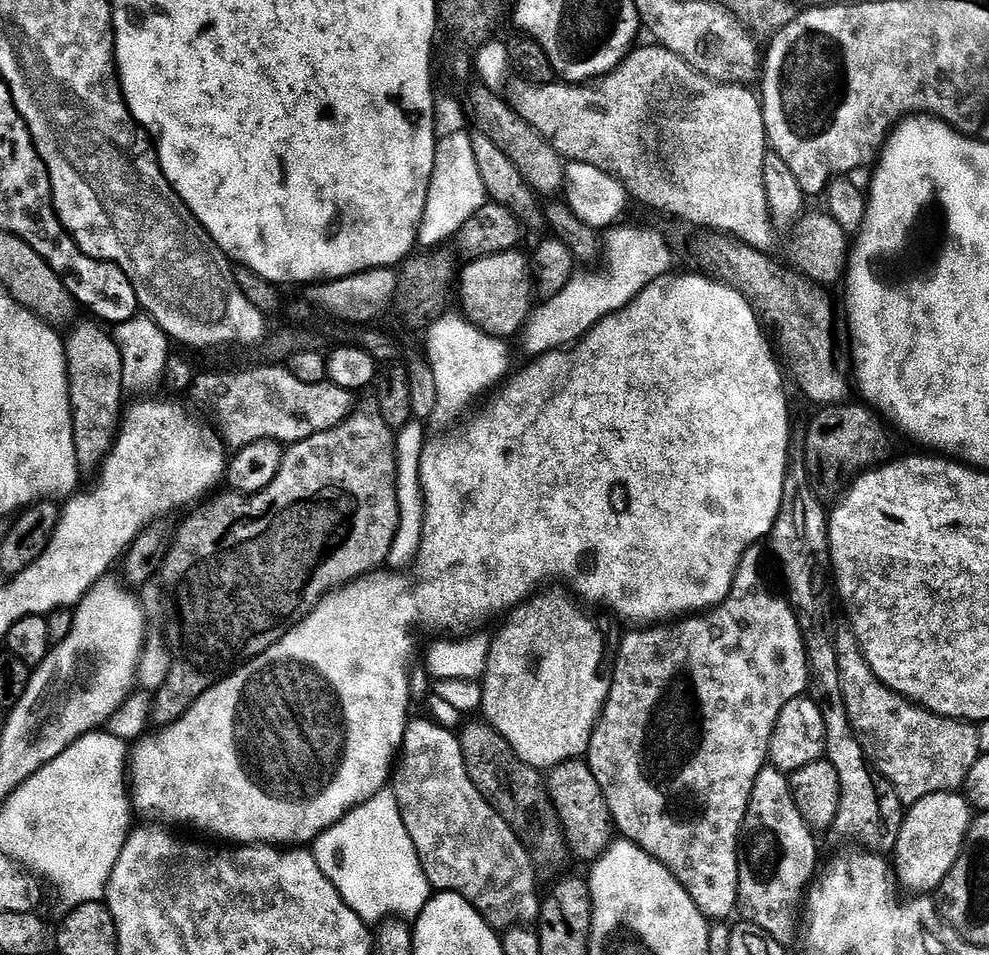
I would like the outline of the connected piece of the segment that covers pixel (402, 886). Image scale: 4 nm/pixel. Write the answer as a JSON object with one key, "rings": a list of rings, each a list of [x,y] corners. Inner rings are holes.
{"rings":[[[381,790],[345,813],[341,820],[331,824],[315,838],[310,851],[315,856],[322,874],[330,878],[334,890],[338,890],[346,906],[358,912],[366,922],[373,922],[372,920],[380,922],[393,914],[404,918],[407,917],[407,912],[410,914],[409,917],[415,918],[427,906],[433,895],[434,889],[422,870],[418,850],[402,822],[396,796],[391,790]]]}

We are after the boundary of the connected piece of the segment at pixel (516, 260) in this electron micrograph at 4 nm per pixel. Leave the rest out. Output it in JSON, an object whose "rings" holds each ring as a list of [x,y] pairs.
{"rings":[[[520,250],[494,253],[473,259],[463,265],[458,276],[460,296],[464,299],[463,313],[484,332],[492,336],[509,338],[521,331],[534,311],[534,271],[533,265]]]}

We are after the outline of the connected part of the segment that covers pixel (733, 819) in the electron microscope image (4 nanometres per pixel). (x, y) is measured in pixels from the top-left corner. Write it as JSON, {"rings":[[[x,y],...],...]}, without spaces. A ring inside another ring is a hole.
{"rings":[[[763,543],[750,546],[746,550],[746,554],[742,558],[742,562],[738,566],[736,571],[736,577],[732,579],[732,589],[726,599],[721,604],[716,605],[711,610],[705,611],[703,614],[692,614],[684,620],[681,624],[674,624],[678,622],[669,623],[667,626],[636,626],[633,632],[628,632],[620,640],[620,649],[616,652],[616,665],[612,668],[612,676],[610,672],[610,683],[608,686],[608,698],[604,702],[604,709],[600,711],[600,718],[596,722],[596,728],[592,731],[592,737],[590,738],[590,746],[586,753],[586,763],[590,770],[593,772],[593,778],[596,780],[596,787],[599,788],[600,795],[603,796],[603,800],[607,807],[607,811],[610,813],[611,819],[616,819],[616,824],[620,827],[619,832],[625,839],[631,840],[634,844],[639,844],[645,852],[649,852],[656,860],[661,860],[664,865],[671,868],[676,873],[678,882],[682,882],[682,886],[690,894],[690,898],[698,906],[698,910],[703,914],[704,919],[709,922],[715,922],[715,920],[724,920],[728,915],[737,911],[737,902],[739,890],[739,850],[740,850],[740,831],[743,828],[743,820],[746,818],[747,806],[750,802],[751,791],[754,790],[755,779],[758,778],[760,771],[765,768],[765,765],[769,763],[768,759],[768,747],[770,746],[770,738],[774,734],[774,726],[778,722],[778,714],[782,714],[782,706],[786,706],[786,702],[790,702],[795,696],[805,695],[806,689],[810,684],[810,673],[808,670],[808,659],[806,658],[806,650],[804,649],[804,633],[801,632],[798,626],[798,618],[794,614],[791,604],[783,595],[780,596],[774,589],[768,585],[768,580],[764,577],[764,552],[766,556],[766,548]],[[692,656],[692,692],[683,692],[680,689],[680,684],[676,681],[676,671],[679,670],[680,664],[684,664]]]}

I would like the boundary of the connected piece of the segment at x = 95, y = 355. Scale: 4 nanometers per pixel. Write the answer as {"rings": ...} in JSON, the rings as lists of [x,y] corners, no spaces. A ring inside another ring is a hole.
{"rings":[[[92,323],[94,324],[74,325],[72,333],[66,336],[63,343],[64,357],[68,360],[68,393],[72,403],[72,425],[76,435],[76,450],[81,457],[97,456],[100,458],[107,453],[113,441],[114,425],[122,412],[120,394],[125,393],[125,388],[123,386],[123,360],[113,340],[113,333],[99,323]]]}

